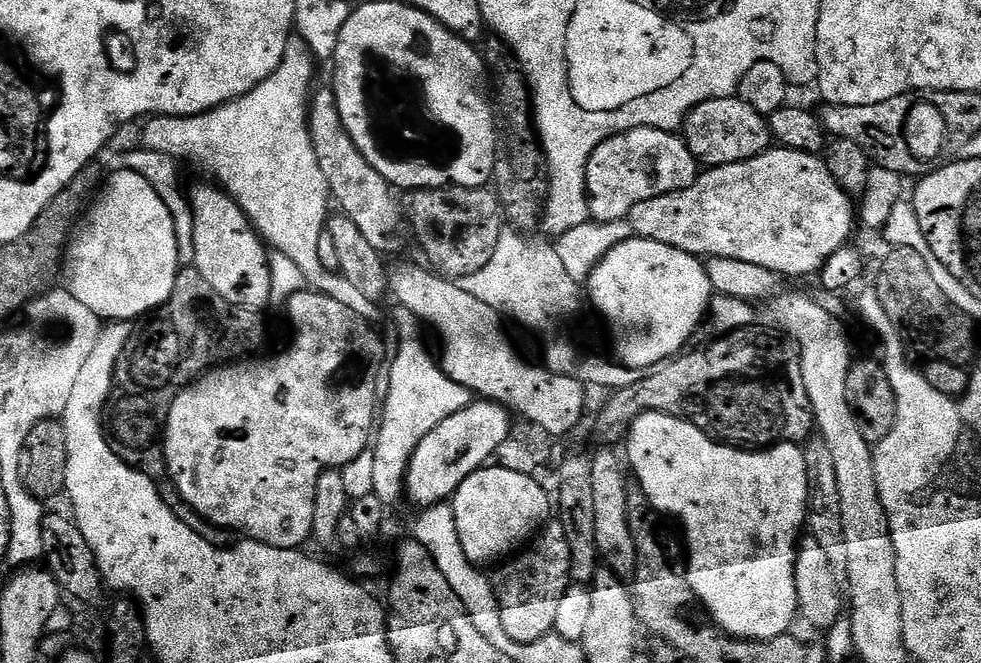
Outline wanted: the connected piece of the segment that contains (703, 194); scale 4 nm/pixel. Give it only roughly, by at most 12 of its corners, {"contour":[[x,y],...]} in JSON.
{"contour":[[819,155],[720,162],[626,217],[697,258],[819,273],[853,197]]}

